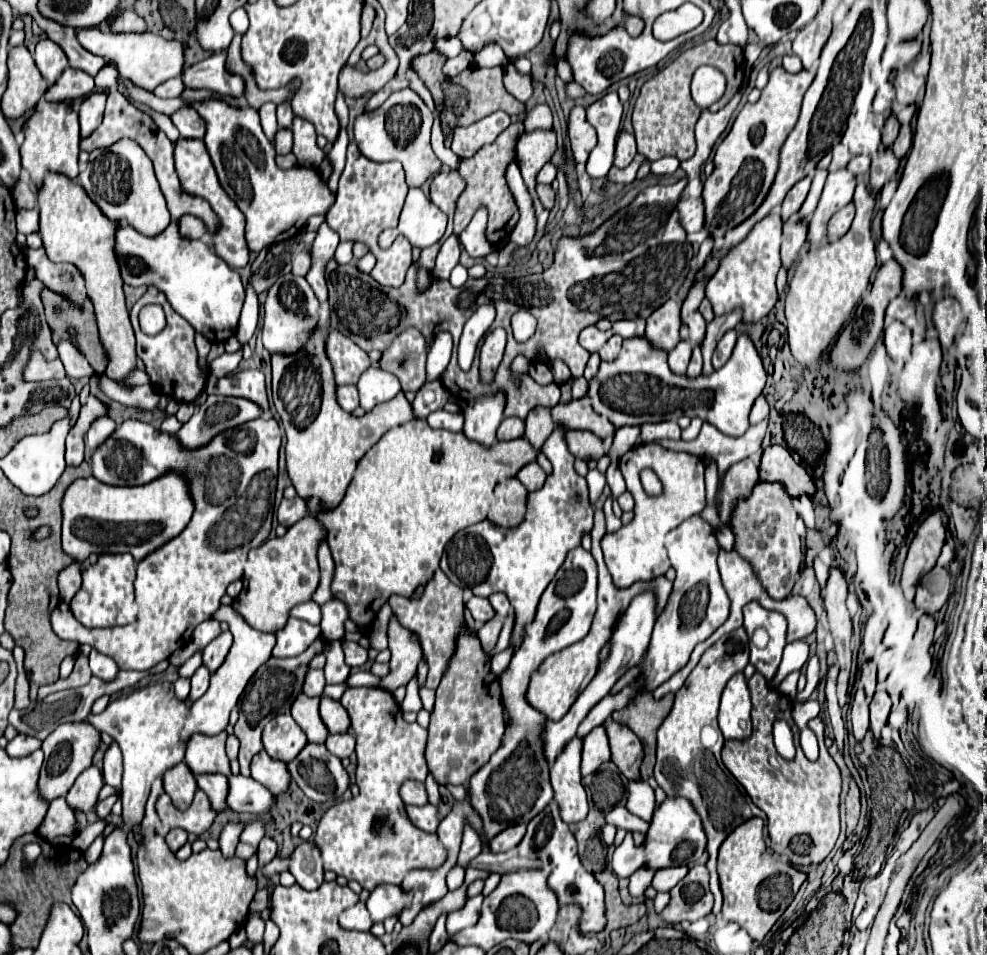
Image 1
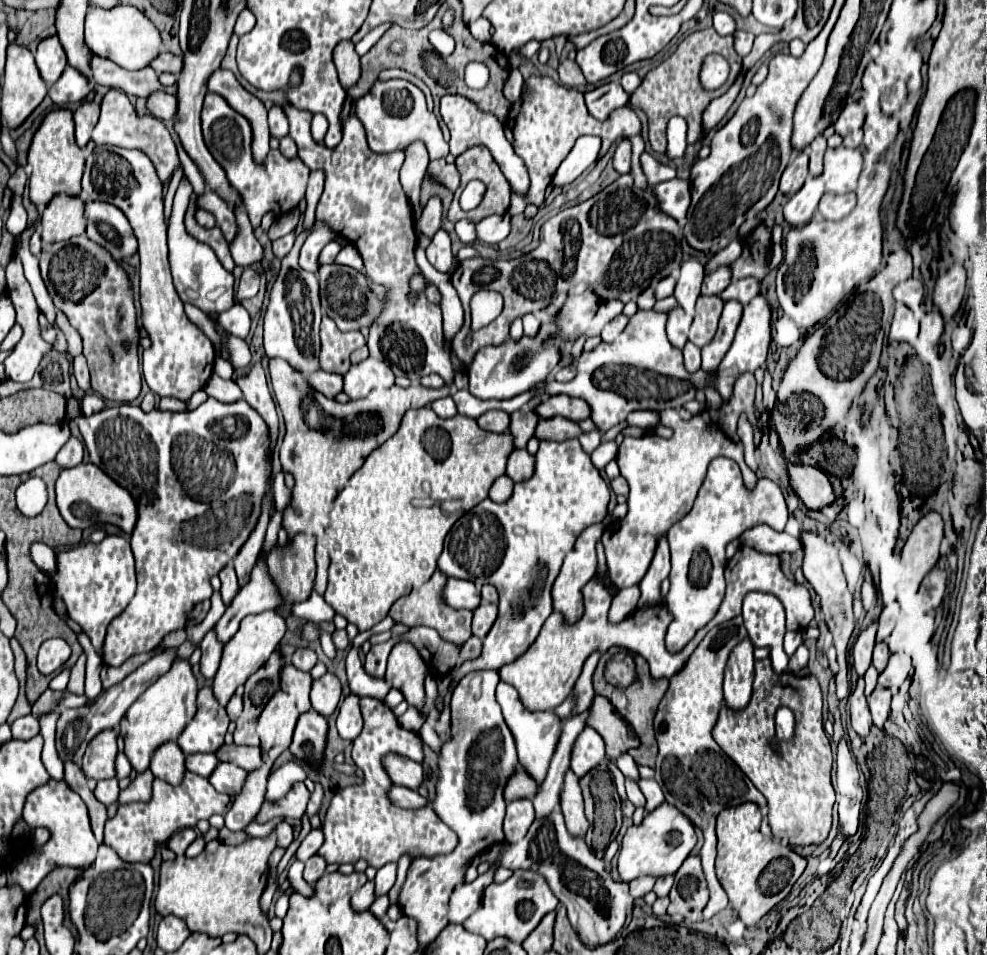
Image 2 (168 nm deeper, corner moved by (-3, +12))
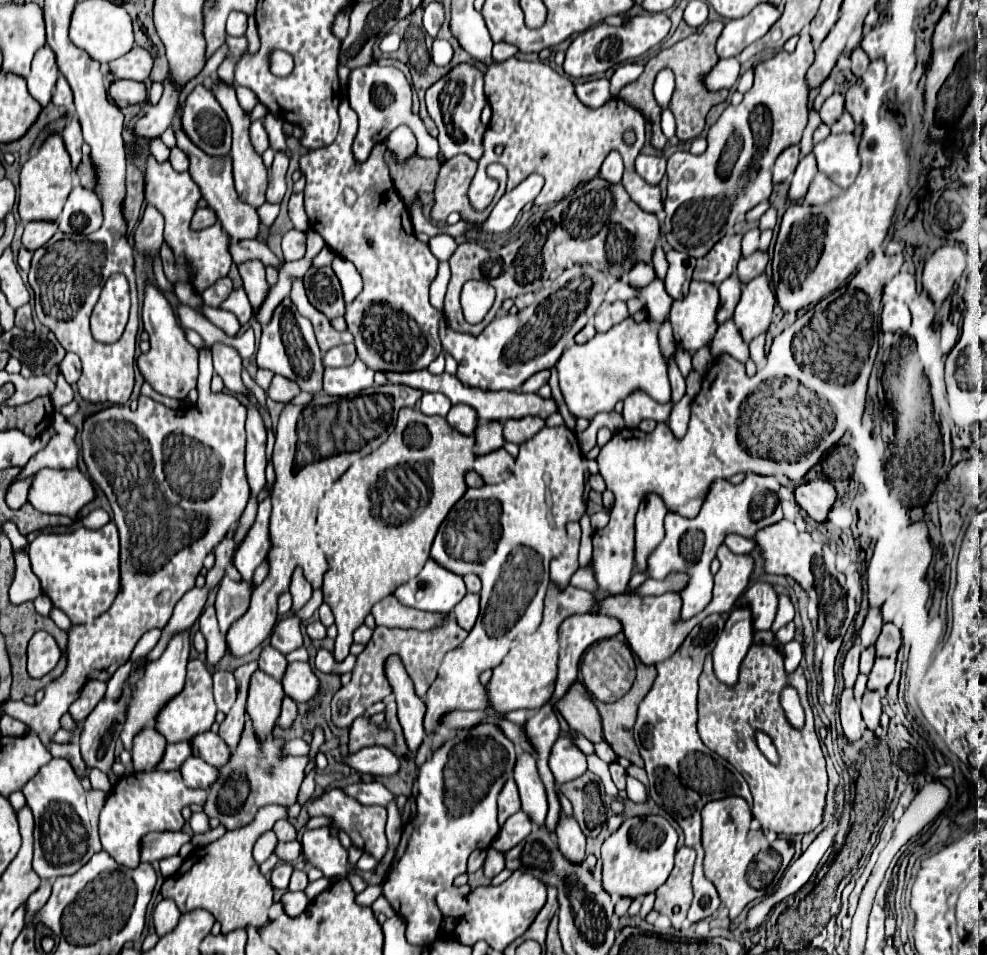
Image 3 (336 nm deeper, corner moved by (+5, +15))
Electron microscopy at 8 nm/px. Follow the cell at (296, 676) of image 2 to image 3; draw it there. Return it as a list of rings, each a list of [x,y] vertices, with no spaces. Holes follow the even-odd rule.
[[[265,646],[265,648],[261,650],[261,656],[259,656],[257,664],[259,664],[259,668],[261,668],[263,672],[267,672],[269,676],[273,676],[275,680],[281,680],[281,678],[283,678],[283,672],[285,672],[285,668],[287,668],[285,656],[283,656],[279,650],[271,648],[271,646]]]

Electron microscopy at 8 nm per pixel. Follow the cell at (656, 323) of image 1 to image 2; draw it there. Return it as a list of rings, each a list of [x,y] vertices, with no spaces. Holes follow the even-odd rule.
[[[667,277],[667,279],[661,279],[659,285],[655,287],[655,299],[665,299],[669,295],[673,295],[673,289],[675,289],[675,279],[673,277]]]

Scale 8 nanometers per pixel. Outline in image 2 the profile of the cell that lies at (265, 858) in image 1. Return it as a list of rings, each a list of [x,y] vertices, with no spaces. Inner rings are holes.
[[[281,821],[275,827],[275,833],[277,833],[277,847],[287,849],[291,845],[291,841],[293,841],[293,829],[291,829],[291,825],[285,823],[285,821]]]

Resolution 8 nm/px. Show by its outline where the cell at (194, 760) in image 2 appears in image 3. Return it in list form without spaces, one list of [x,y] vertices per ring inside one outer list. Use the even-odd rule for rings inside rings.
[[[175,742],[175,744],[167,744],[165,746],[165,754],[161,758],[161,762],[155,766],[155,770],[179,770],[179,764],[183,764],[183,760],[187,760],[187,756],[191,756],[191,746],[187,742]]]

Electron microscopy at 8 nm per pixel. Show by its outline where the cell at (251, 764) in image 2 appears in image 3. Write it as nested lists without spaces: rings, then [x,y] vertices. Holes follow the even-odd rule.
[[[213,732],[197,734],[189,740],[189,744],[191,744],[191,750],[195,756],[203,758],[207,764],[211,764],[215,768],[223,766],[227,762],[227,756],[231,754],[227,744],[223,744],[223,740]]]

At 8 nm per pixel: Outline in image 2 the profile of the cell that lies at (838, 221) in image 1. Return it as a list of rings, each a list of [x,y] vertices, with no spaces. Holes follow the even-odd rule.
[[[855,193],[823,195],[823,199],[821,199],[821,203],[819,203],[819,213],[821,213],[825,219],[837,221],[837,219],[843,219],[845,215],[849,215],[849,213],[853,211],[855,203],[857,203]]]

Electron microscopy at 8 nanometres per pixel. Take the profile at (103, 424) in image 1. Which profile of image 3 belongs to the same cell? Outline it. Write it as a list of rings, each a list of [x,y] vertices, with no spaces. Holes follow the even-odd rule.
[[[59,372],[59,376],[57,376],[57,388],[55,388],[53,394],[51,394],[51,402],[53,402],[55,410],[59,410],[61,406],[69,404],[71,400],[73,400],[73,390],[71,390],[71,386],[65,382],[63,374]]]

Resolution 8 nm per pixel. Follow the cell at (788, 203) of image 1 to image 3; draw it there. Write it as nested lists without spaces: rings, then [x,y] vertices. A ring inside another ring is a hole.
[[[789,146],[785,148],[779,158],[775,160],[775,166],[773,166],[773,182],[779,184],[779,182],[789,182],[795,168],[799,164],[799,146]]]

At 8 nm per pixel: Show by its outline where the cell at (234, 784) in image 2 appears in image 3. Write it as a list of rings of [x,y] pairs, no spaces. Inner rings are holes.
[[[197,756],[187,758],[179,770],[189,788],[201,788],[201,790],[207,790],[211,786],[211,780],[215,780],[215,772],[217,772],[217,768],[209,766]]]

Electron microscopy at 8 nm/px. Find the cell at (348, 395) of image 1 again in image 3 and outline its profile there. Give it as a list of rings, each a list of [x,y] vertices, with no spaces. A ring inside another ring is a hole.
[[[273,376],[267,388],[267,398],[271,398],[273,402],[281,402],[281,404],[287,404],[297,394],[299,394],[299,388],[295,388],[291,380],[283,380],[283,376]]]

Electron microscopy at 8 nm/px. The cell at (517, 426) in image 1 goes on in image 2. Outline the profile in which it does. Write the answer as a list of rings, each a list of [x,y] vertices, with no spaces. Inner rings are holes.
[[[487,411],[485,415],[481,415],[477,419],[479,427],[487,429],[487,431],[495,431],[495,433],[505,433],[509,431],[509,425],[511,425],[511,415],[507,411]]]

